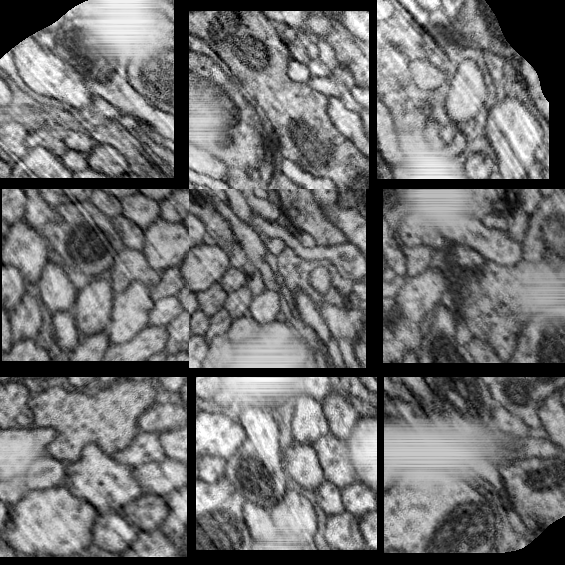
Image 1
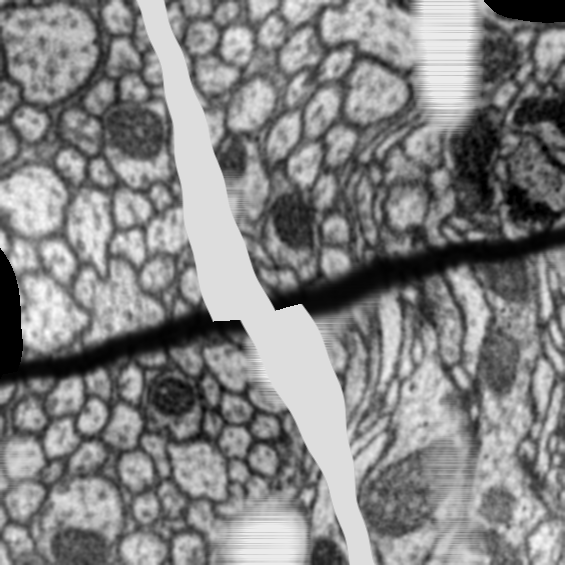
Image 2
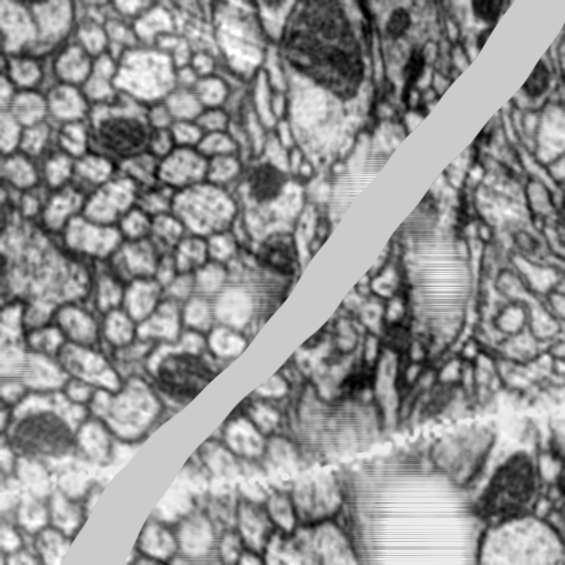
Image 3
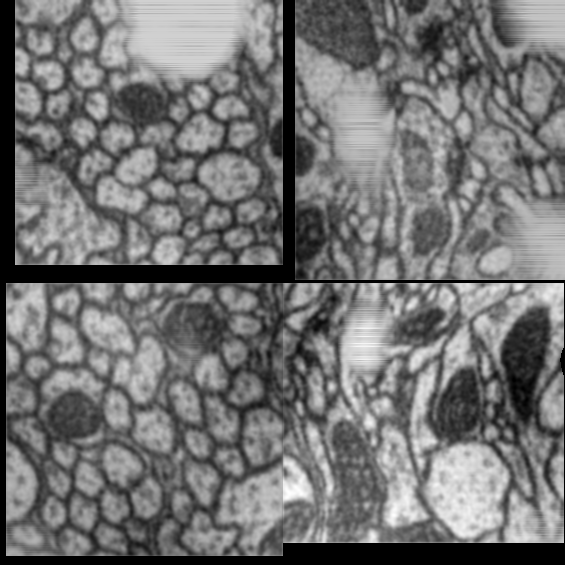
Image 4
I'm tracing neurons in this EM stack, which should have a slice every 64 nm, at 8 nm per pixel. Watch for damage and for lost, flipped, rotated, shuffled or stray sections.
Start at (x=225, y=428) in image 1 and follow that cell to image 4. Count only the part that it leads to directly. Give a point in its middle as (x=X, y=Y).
(x=104, y=329)

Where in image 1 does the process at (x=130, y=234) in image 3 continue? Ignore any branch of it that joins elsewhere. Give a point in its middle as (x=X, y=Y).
(x=166, y=310)

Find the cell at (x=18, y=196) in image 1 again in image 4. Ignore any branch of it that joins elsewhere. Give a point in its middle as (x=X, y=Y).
(x=85, y=37)

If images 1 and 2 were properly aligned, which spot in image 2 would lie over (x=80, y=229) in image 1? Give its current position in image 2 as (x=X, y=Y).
(x=177, y=412)

